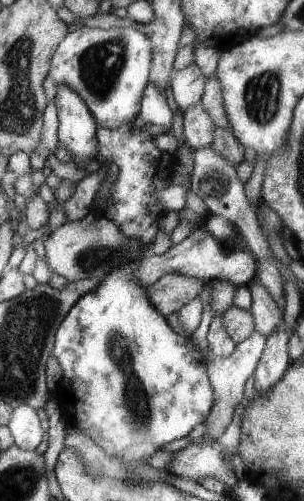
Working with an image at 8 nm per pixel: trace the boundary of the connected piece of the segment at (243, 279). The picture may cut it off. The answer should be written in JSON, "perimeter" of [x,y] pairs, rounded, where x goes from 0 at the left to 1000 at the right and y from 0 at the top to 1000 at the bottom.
{"perimeter":[[[655,451],[632,465],[622,465],[609,479],[599,479],[589,487],[563,489],[563,495],[533,509],[493,505],[470,513],[444,551],[461,569],[477,575],[510,567],[536,549],[556,545],[658,555],[674,565],[681,561],[753,561],[783,573],[816,569],[826,559],[842,555],[842,527],[836,507],[813,495],[734,503],[720,481],[701,475],[668,451]]]}

